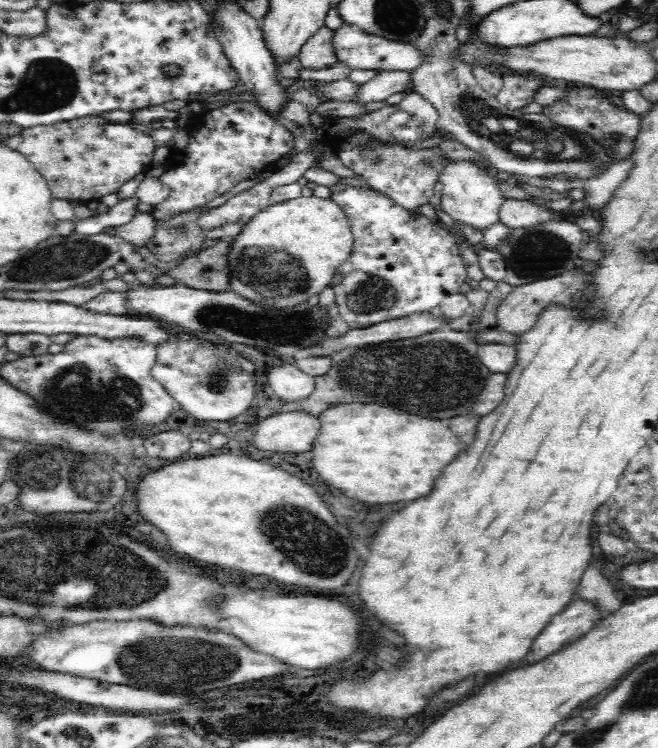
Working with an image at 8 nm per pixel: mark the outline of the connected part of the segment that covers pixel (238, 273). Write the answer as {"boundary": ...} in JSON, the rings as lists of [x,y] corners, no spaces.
{"boundary":[[[294,198],[280,204],[271,204],[256,213],[239,232],[232,245],[229,257],[234,269],[231,288],[246,298],[254,298],[264,306],[290,306],[312,296],[319,295],[331,284],[340,266],[350,258],[355,236],[347,212],[330,198]]]}

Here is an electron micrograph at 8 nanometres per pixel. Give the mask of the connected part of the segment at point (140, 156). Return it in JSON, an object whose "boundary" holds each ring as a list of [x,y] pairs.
{"boundary":[[[102,116],[34,126],[5,142],[20,151],[44,175],[53,198],[78,200],[83,205],[116,193],[122,184],[145,173],[152,167],[156,150],[152,138],[133,130],[130,125],[108,122]]]}

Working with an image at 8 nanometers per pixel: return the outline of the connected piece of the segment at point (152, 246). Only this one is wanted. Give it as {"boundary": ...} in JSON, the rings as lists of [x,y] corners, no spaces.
{"boundary":[[[196,208],[163,223],[157,224],[157,231],[152,242],[147,244],[148,250],[162,262],[170,262],[182,253],[193,250],[195,254],[203,242],[198,235],[196,220],[204,210]]]}

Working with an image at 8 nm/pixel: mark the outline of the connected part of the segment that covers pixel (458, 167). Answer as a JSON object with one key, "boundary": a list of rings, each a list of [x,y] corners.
{"boundary":[[[456,161],[441,174],[439,180],[443,183],[441,208],[460,224],[468,224],[478,232],[486,232],[494,224],[502,224],[499,210],[508,199],[502,195],[495,178],[487,176],[484,170],[471,161]]]}

